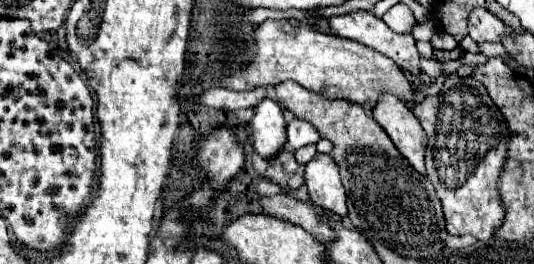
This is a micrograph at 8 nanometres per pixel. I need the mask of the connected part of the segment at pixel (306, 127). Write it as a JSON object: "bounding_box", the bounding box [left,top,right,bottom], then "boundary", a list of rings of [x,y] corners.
{"bounding_box":[286,118,320,150],"boundary":[[[300,118],[290,120],[286,132],[288,132],[288,144],[294,150],[298,150],[302,146],[308,146],[308,144],[316,144],[320,140],[318,130],[310,122],[300,120]]]}

